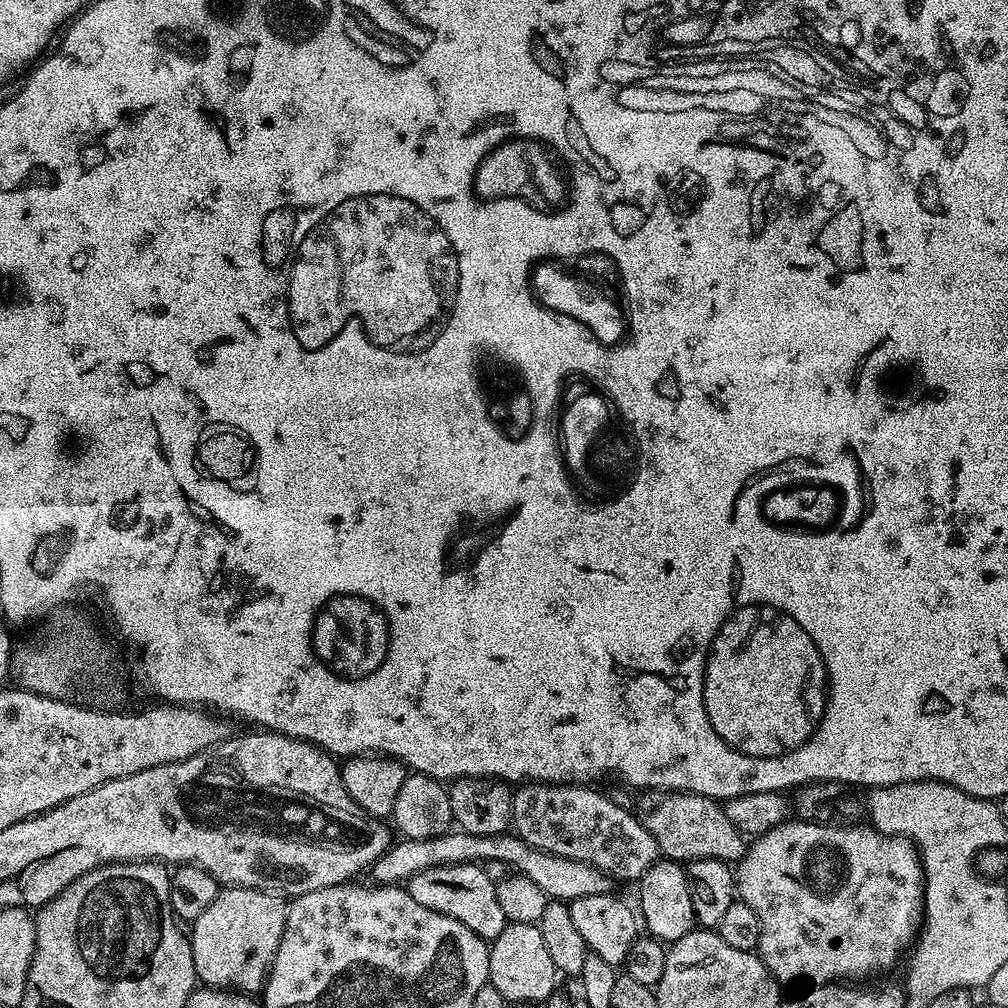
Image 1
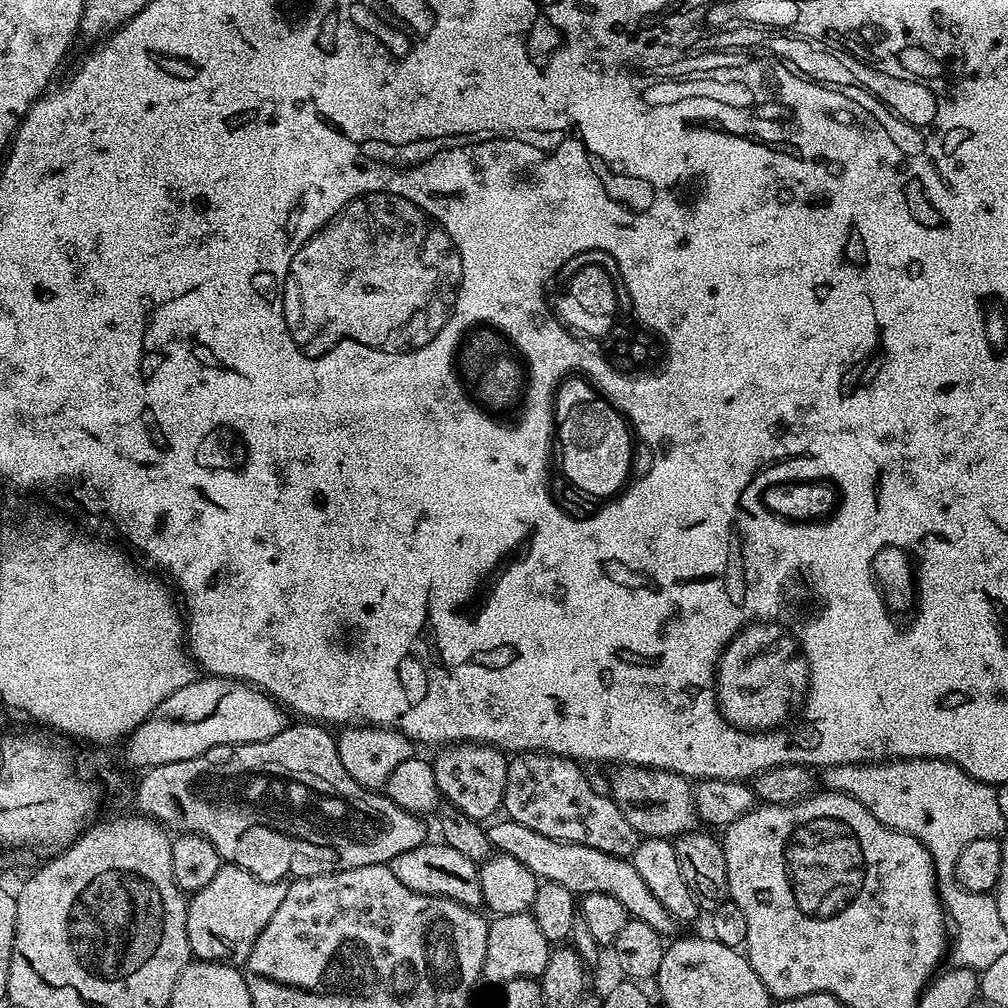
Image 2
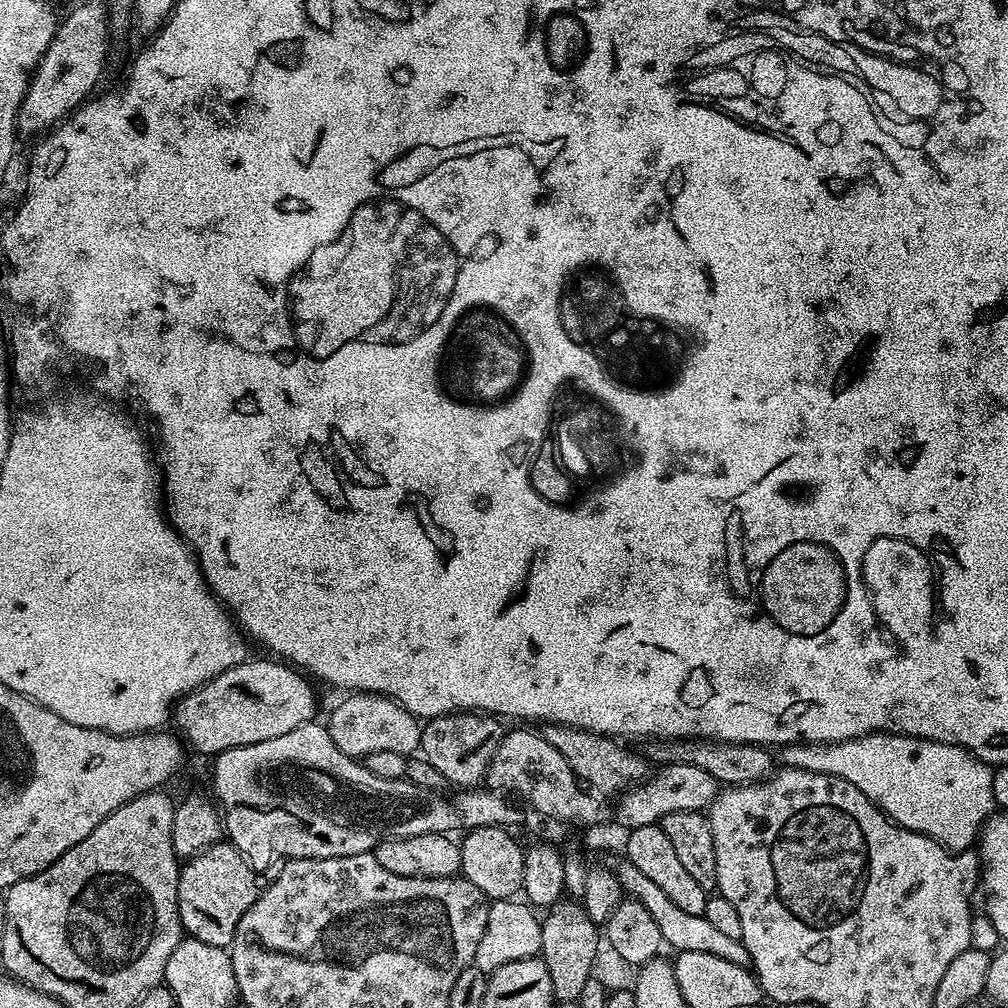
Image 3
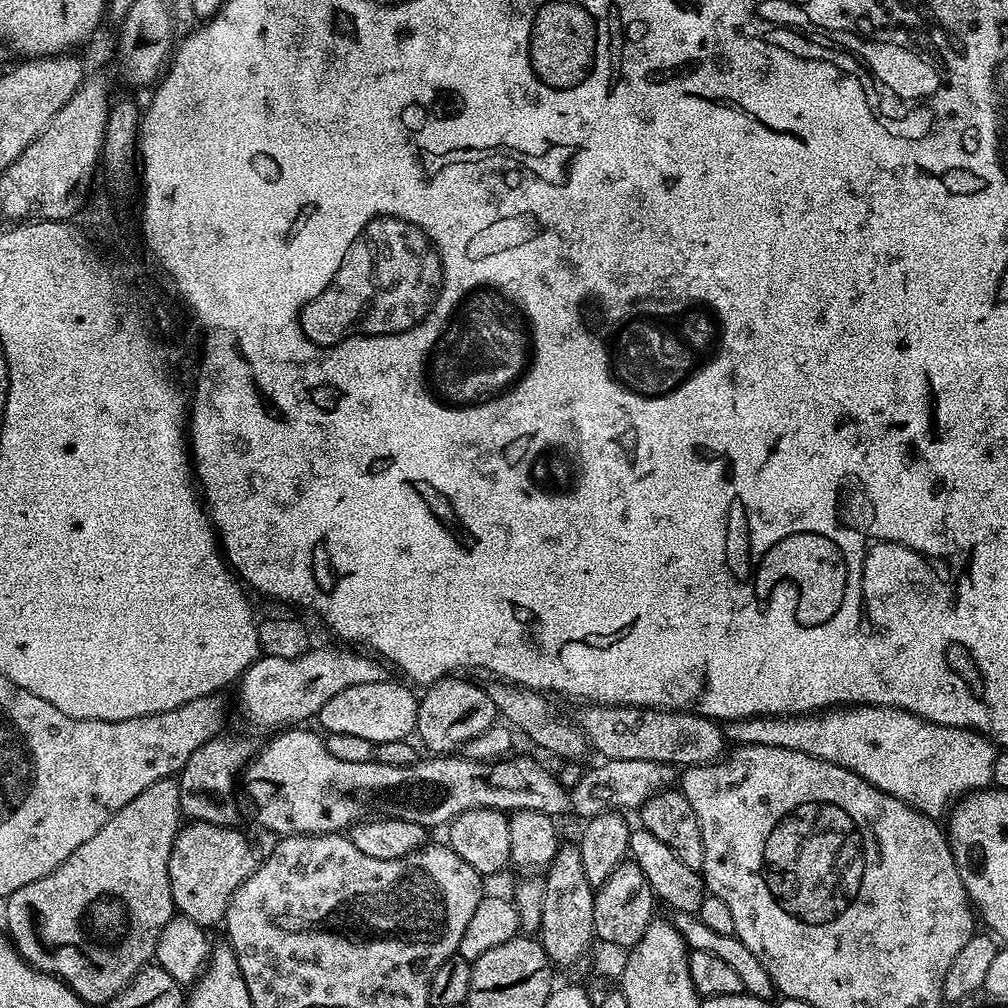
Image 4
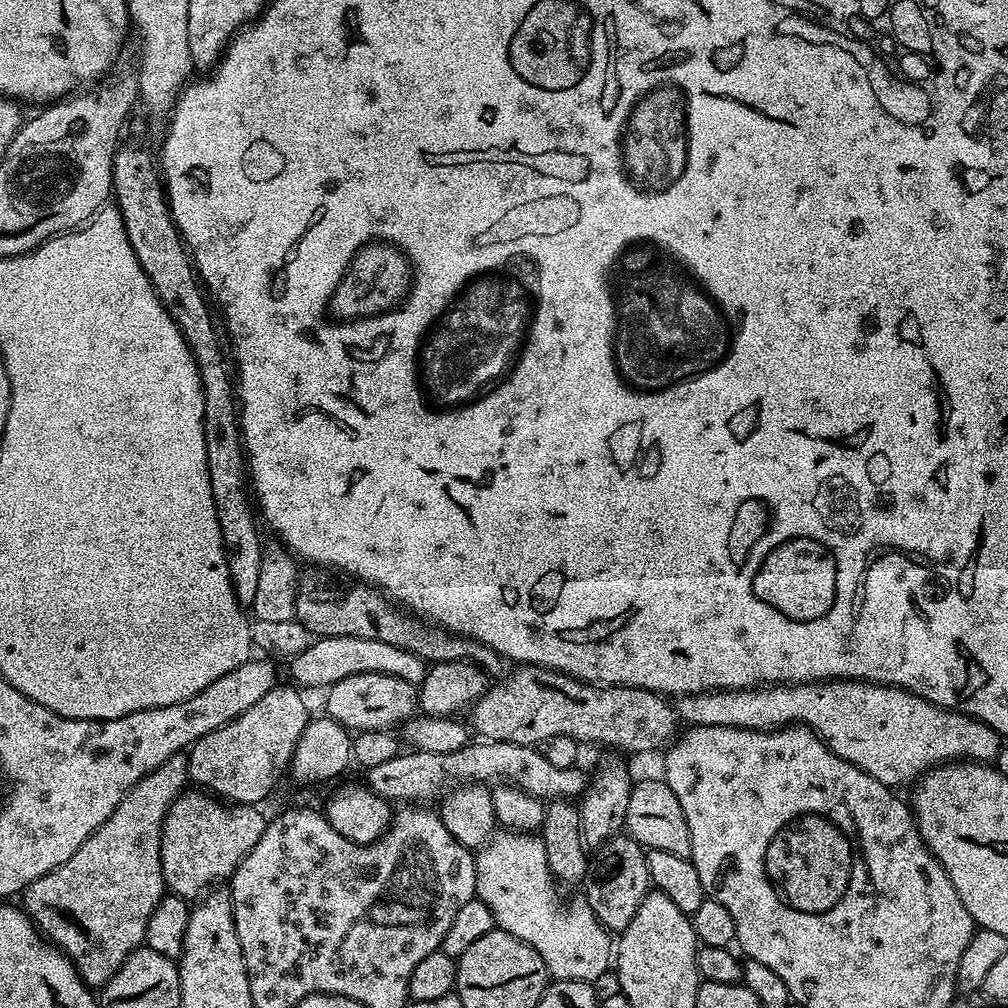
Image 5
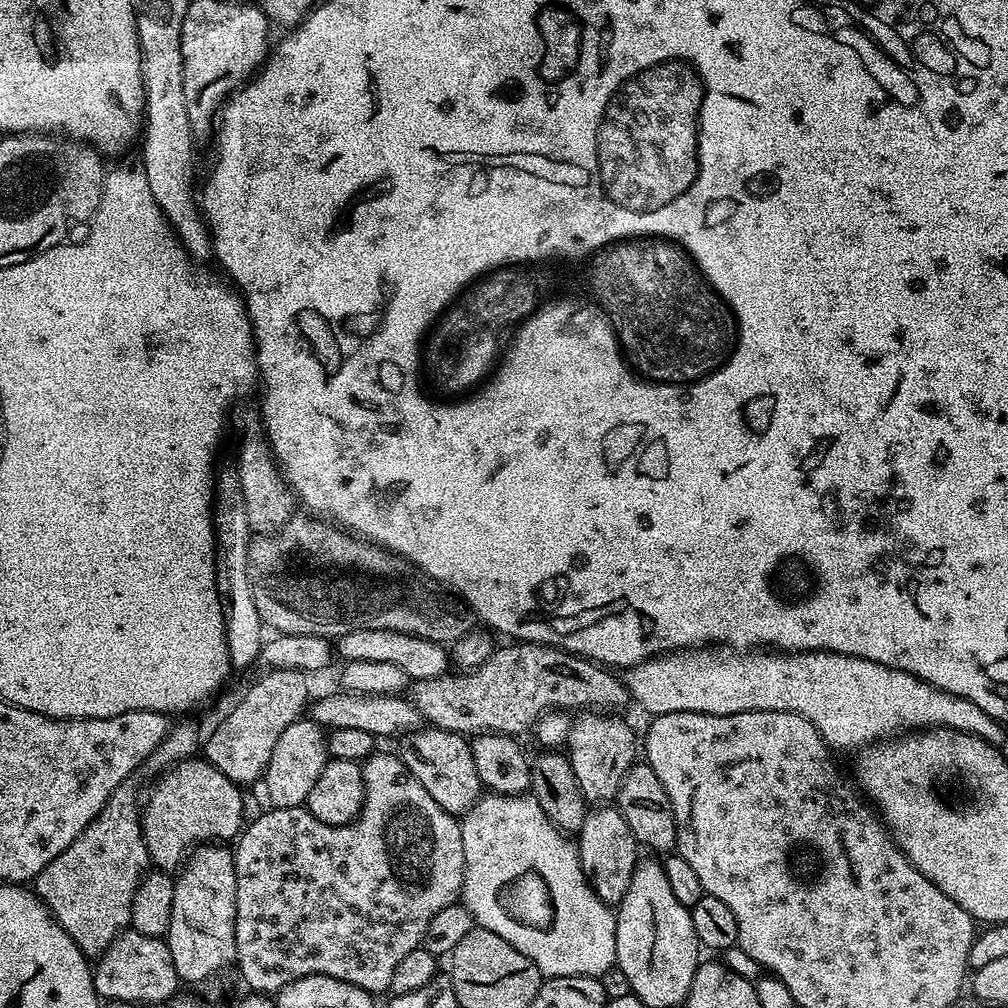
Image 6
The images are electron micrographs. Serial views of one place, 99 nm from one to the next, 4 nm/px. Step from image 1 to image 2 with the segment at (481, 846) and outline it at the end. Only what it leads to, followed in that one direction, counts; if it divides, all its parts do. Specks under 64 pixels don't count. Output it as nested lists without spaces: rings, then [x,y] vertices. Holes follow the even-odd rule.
[[[509,818],[500,819],[489,823],[486,828],[488,840],[497,853],[518,858],[518,862],[522,862],[522,866],[526,866],[526,870],[533,872],[541,881],[566,886],[566,890],[573,894],[610,894],[610,898],[618,898],[618,902],[622,902],[631,919],[646,922],[650,930],[665,938],[677,935],[678,921],[672,917],[670,910],[666,910],[666,906],[662,906],[662,902],[658,902],[658,898],[654,898],[650,886],[646,886],[646,881],[642,879],[642,874],[634,870],[631,859],[603,852],[592,846],[556,841],[538,834],[521,822]]]

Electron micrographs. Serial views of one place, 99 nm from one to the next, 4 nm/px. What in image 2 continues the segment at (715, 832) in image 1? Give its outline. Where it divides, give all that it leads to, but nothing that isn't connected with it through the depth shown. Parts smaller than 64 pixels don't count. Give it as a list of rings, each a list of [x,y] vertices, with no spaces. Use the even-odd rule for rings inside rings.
[[[625,764],[617,767],[613,772],[616,773],[612,776],[610,797],[640,838],[653,836],[663,840],[672,840],[684,832],[693,831],[697,827],[698,817],[694,794],[692,793],[693,785],[688,777],[679,776],[666,770],[658,770],[657,768],[640,768],[637,764]]]

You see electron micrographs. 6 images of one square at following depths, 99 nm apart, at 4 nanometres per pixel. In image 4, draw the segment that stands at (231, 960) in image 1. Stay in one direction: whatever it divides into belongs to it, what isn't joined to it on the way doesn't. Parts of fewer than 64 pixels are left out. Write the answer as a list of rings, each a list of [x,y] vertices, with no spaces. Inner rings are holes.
[[[188,822],[181,827],[170,854],[168,869],[172,883],[172,903],[179,915],[190,918],[198,927],[212,930],[215,924],[223,921],[226,910],[234,898],[234,894],[250,874],[254,874],[258,867],[258,856],[252,849],[252,844],[239,832],[239,827],[223,824],[201,824]]]

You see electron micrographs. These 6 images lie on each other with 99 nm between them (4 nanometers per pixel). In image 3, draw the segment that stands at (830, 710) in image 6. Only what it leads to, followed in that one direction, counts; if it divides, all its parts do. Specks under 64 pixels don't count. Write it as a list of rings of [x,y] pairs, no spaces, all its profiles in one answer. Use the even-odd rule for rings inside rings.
[[[882,731],[853,740],[843,740],[837,744],[786,744],[779,752],[779,763],[785,768],[846,778],[850,786],[858,786],[858,790],[862,790],[862,794],[866,794],[872,804],[877,804],[888,819],[904,828],[921,832],[931,840],[937,840],[950,852],[969,851],[977,843],[980,830],[988,817],[997,811],[994,802],[993,765],[978,759],[975,754],[956,744]]]

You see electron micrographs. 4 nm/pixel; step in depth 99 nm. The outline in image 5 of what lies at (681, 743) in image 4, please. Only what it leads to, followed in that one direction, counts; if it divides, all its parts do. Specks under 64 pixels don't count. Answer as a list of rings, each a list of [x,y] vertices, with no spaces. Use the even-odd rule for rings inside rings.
[[[521,664],[513,667],[513,672],[508,677],[503,677],[504,684],[500,684],[497,688],[489,687],[484,695],[472,705],[470,715],[472,715],[471,727],[476,727],[475,735],[485,740],[501,740],[502,742],[510,742],[511,744],[531,744],[533,746],[543,745],[543,740],[552,740],[555,736],[569,736],[572,740],[585,740],[588,744],[601,744],[604,748],[617,748],[620,752],[652,752],[655,748],[663,749],[672,743],[678,735],[678,717],[676,709],[665,697],[659,692],[651,692],[645,688],[617,688],[615,686],[601,686],[598,684],[590,684],[586,680],[576,680],[572,676],[568,676],[564,672],[555,672],[552,668],[542,668],[539,664]]]

